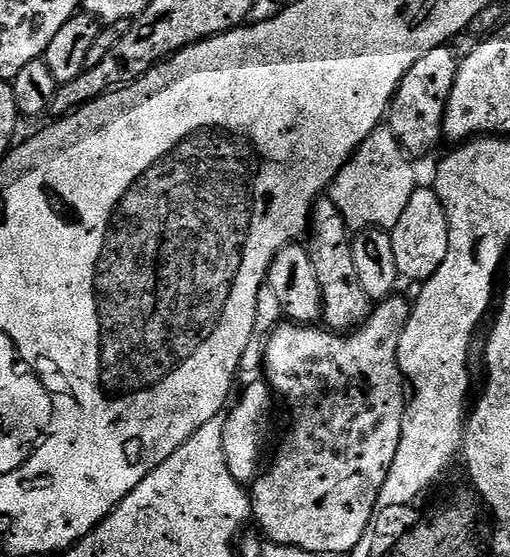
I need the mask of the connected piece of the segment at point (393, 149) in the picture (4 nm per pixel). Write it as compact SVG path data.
M379 125L367 136L336 175L330 188L330 199L335 202L349 231L377 229L390 232L397 225L416 189L411 164L413 165L387 125Z

